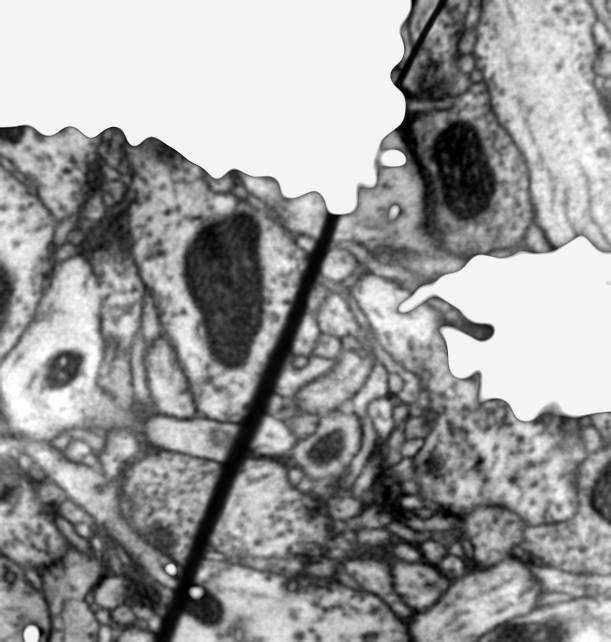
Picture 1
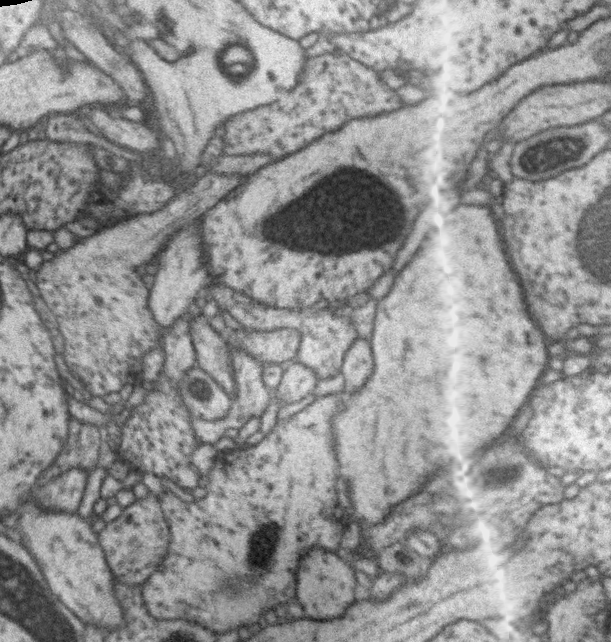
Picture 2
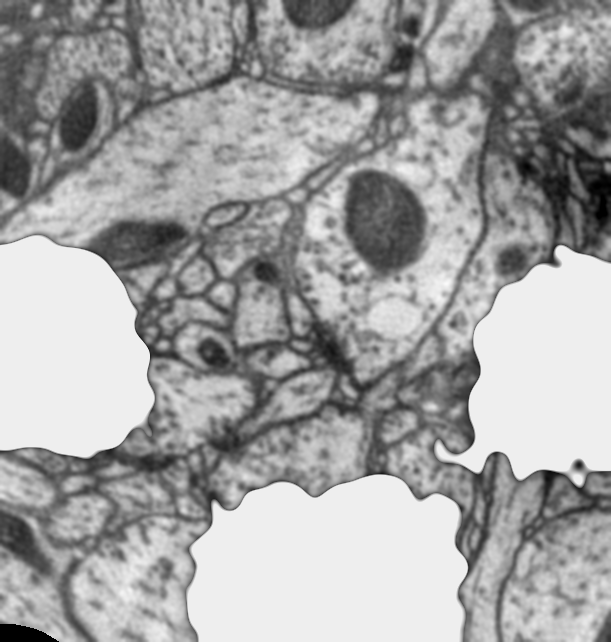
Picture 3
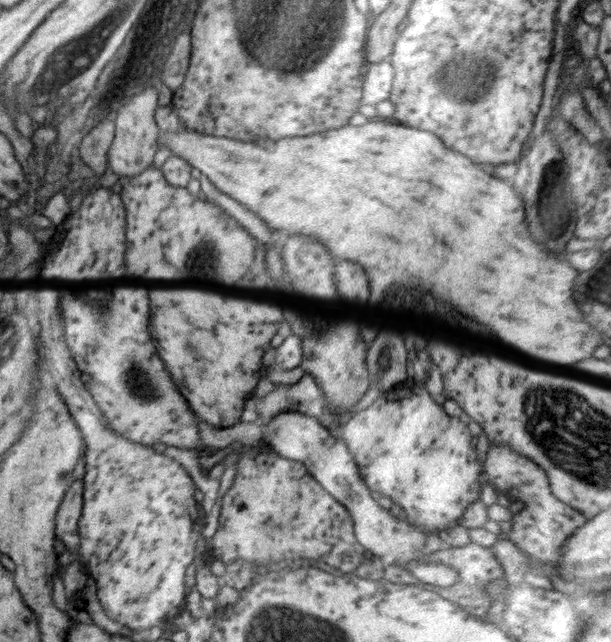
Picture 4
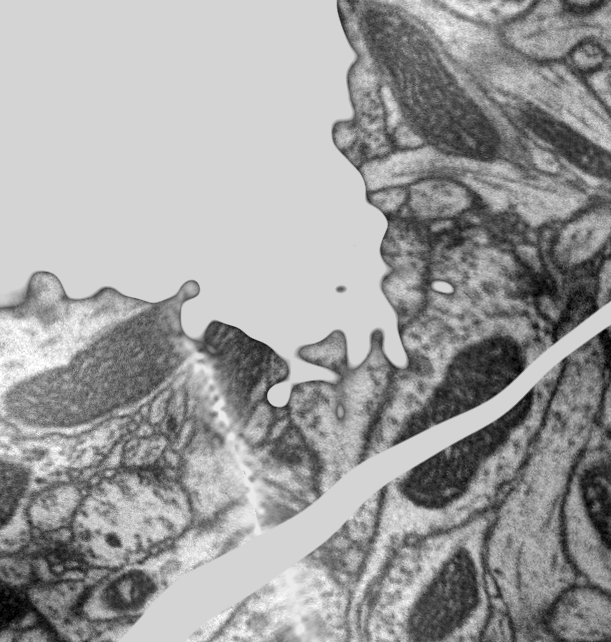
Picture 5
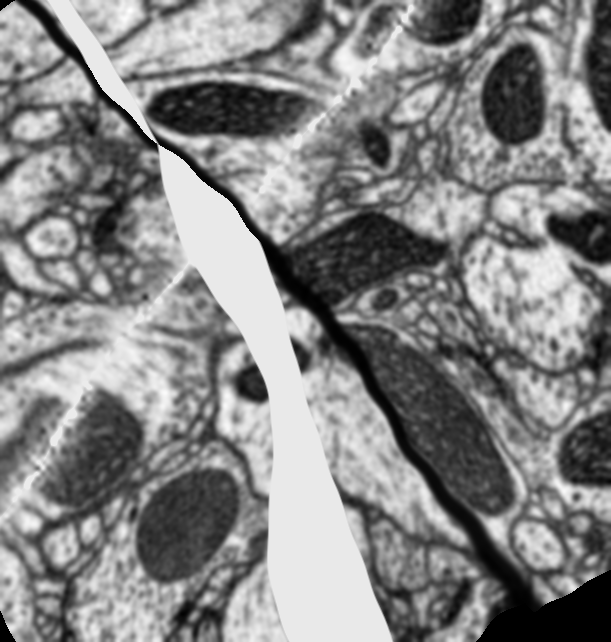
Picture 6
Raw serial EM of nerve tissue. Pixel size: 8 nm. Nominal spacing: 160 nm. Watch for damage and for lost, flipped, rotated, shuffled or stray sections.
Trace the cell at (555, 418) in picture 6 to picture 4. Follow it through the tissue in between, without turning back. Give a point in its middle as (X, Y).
(538, 533)

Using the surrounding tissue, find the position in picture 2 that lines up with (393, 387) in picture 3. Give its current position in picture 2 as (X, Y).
(164, 217)

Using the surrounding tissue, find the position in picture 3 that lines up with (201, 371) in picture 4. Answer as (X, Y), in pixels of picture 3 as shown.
(386, 342)

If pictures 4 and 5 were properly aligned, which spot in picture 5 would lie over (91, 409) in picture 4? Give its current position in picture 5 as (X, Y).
(483, 513)

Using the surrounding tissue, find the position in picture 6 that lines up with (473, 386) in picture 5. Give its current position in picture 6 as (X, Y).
(181, 118)

